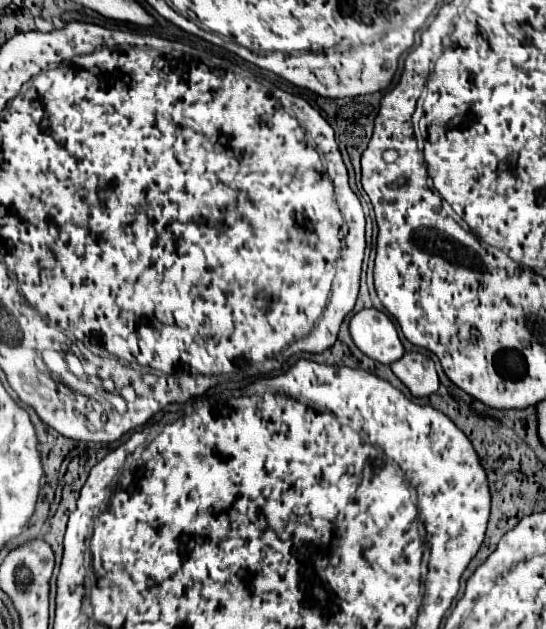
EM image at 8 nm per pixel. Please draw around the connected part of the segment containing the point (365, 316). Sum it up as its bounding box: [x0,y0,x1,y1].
[350,308,404,364]

